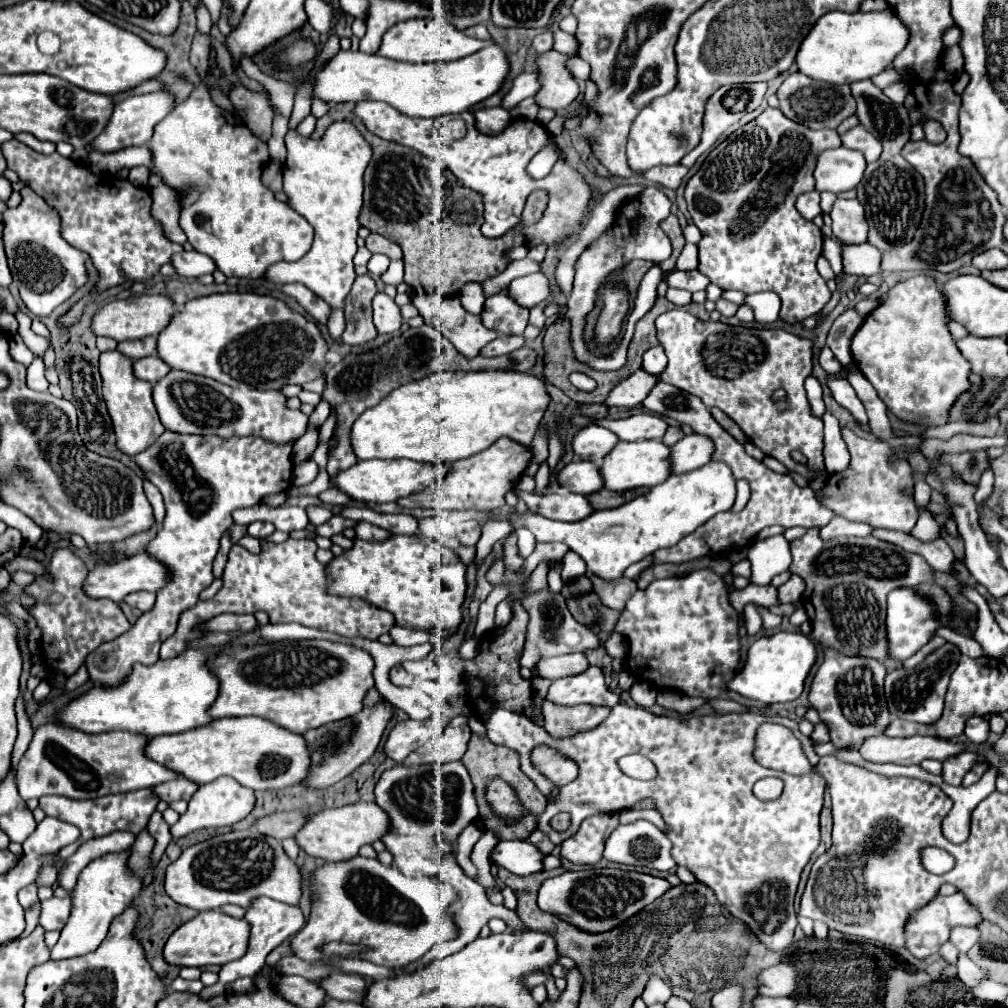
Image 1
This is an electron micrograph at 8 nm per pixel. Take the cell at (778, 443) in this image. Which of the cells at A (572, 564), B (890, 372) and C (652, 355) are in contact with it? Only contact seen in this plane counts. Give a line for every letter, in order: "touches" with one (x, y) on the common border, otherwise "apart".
A: apart
B: apart
C: touches (666, 358)

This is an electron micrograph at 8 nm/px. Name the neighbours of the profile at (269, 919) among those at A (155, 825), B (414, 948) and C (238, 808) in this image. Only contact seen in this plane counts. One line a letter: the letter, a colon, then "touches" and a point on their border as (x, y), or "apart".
A: apart
B: touches (299, 929)
C: apart

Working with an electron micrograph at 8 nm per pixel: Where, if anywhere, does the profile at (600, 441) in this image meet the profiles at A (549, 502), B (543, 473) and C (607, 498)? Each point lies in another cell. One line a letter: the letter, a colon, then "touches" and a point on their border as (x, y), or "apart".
A: apart
B: apart
C: apart

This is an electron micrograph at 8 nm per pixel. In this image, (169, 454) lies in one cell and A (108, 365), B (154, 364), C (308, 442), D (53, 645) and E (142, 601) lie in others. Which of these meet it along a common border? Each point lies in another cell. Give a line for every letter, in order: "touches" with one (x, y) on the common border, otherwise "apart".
A: touches (150, 446)
B: apart
C: touches (291, 456)
D: touches (106, 642)
E: touches (153, 603)

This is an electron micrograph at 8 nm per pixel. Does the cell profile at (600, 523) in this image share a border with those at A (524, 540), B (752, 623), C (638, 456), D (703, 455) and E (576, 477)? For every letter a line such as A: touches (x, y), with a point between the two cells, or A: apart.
A: touches (527, 530)
B: apart
C: touches (660, 482)
D: touches (690, 470)
E: apart

